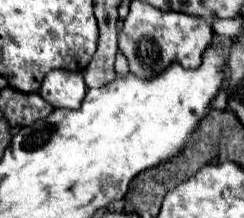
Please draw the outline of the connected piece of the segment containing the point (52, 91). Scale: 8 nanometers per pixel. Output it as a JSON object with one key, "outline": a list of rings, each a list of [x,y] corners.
{"outline":[[[50,71],[44,81],[40,95],[52,105],[52,107],[64,107],[64,109],[80,109],[86,85],[82,79],[82,73],[72,71]]]}

